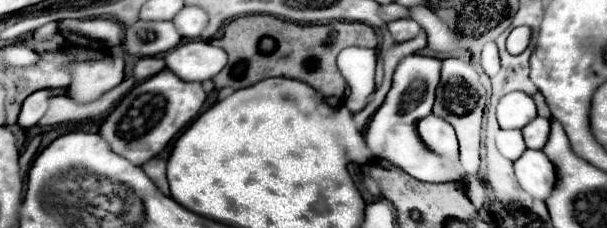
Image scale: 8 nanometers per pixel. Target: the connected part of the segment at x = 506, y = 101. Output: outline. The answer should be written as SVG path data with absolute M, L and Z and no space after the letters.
M521 91L507 93L497 105L497 121L501 129L523 129L535 117L537 111L533 97Z

